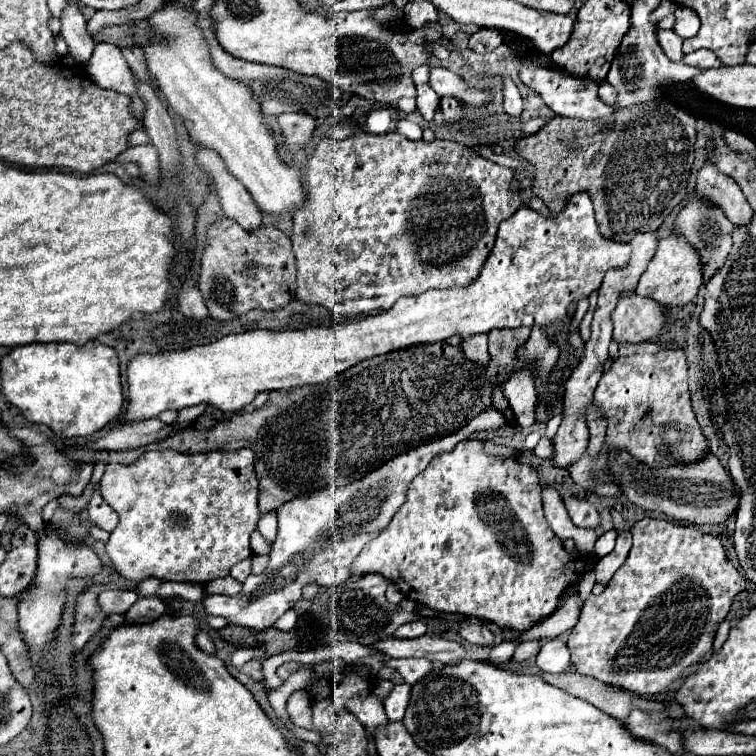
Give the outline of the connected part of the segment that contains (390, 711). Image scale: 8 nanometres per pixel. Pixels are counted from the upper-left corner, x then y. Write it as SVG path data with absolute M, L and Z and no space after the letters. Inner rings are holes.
M399 683L383 699L385 713L387 713L389 721L401 721L401 717L405 715L405 707L409 703L409 693L411 693L411 685L409 683Z

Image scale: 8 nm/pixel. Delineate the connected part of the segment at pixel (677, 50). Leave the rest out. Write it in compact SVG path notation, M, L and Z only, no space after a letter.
M659 31L659 43L665 51L665 55L671 59L671 61L683 61L685 53L681 51L681 45L683 45L683 39L679 35L675 35L673 31Z

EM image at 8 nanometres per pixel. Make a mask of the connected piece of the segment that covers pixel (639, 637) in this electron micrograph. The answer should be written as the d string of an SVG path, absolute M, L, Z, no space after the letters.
M647 517L631 527L631 535L633 547L625 565L615 573L601 595L587 597L567 647L571 651L571 665L577 673L595 677L607 685L623 687L631 693L655 695L673 689L683 673L687 675L693 665L711 651L715 631L727 617L737 593L745 589L745 579L727 559L721 541L693 525Z

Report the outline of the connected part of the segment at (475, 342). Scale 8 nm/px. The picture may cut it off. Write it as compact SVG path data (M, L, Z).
M479 335L479 339L467 339L463 341L463 351L469 359L477 363L487 363L489 353L487 353L487 335Z

